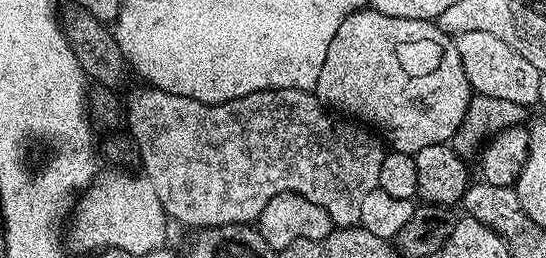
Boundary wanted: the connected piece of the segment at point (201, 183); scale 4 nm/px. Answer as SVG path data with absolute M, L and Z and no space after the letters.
M152 85L140 86L130 93L129 99L127 95L124 100L127 131L128 134L132 135L133 140L141 146L140 166L143 168L143 173L151 181L151 185L155 185L159 205L163 205L166 216L172 222L174 219L177 223L186 223L189 227L195 227L193 229L226 227L232 223L249 225L260 217L267 205L267 201L271 201L271 197L279 197L279 193L293 191L297 195L307 197L307 201L311 201L323 208L331 217L334 228L355 227L361 222L363 200L367 197L367 193L378 190L379 169L383 166L387 154L386 144L372 130L366 129L356 122L346 121L341 117L333 117L337 119L329 120L330 112L317 100L316 94L300 91L292 87L291 89L271 89L270 91L247 93L247 97L239 97L226 103L200 103L191 97L172 95L166 91L160 91L159 88Z

